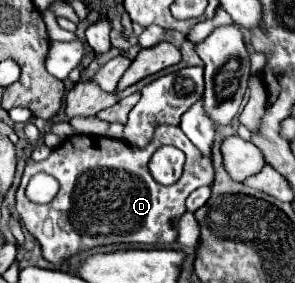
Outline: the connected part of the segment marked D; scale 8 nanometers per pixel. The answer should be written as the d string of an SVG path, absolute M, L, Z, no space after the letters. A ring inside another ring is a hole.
M157 126L153 140L143 150L133 150L121 140L101 136L71 136L59 144L47 160L27 160L17 190L17 212L25 228L41 244L45 260L59 264L79 250L105 244L173 244L177 236L173 230L173 218L185 212L185 198L195 188L211 184L211 160L205 160L177 126ZM163 144L179 148L187 158L183 176L173 186L161 186L155 182L147 168L151 154ZM39 172L51 174L61 186L49 204L35 204L25 196L31 176Z

